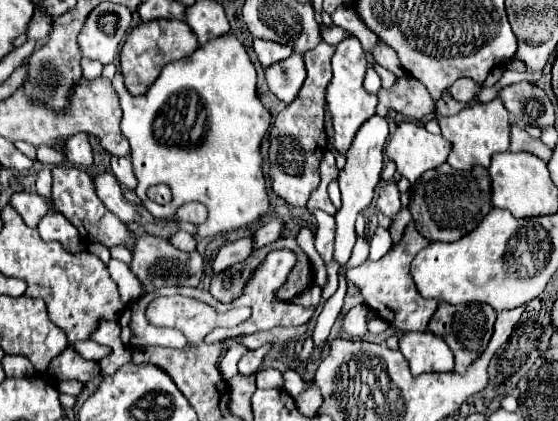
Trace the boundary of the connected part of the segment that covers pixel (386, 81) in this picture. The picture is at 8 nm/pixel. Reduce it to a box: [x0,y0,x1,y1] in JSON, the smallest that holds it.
[373,65,397,89]

